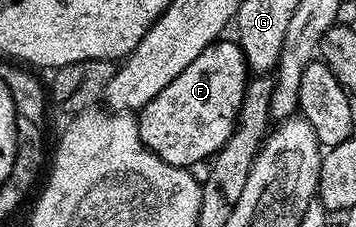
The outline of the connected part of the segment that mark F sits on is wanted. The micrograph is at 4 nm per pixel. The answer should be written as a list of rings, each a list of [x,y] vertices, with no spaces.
[[[221,38],[202,49],[202,53],[198,53],[198,57],[194,57],[194,61],[190,61],[190,65],[186,65],[186,69],[182,69],[182,73],[178,73],[178,77],[174,77],[174,81],[170,81],[170,85],[166,85],[166,89],[162,89],[158,97],[154,97],[154,101],[150,101],[139,111],[136,121],[138,133],[144,144],[158,157],[162,157],[162,161],[175,167],[192,169],[195,168],[195,163],[200,163],[203,159],[204,162],[211,160],[213,155],[220,152],[222,145],[230,141],[236,128],[244,90],[248,88],[250,68],[239,42],[229,39]]]

